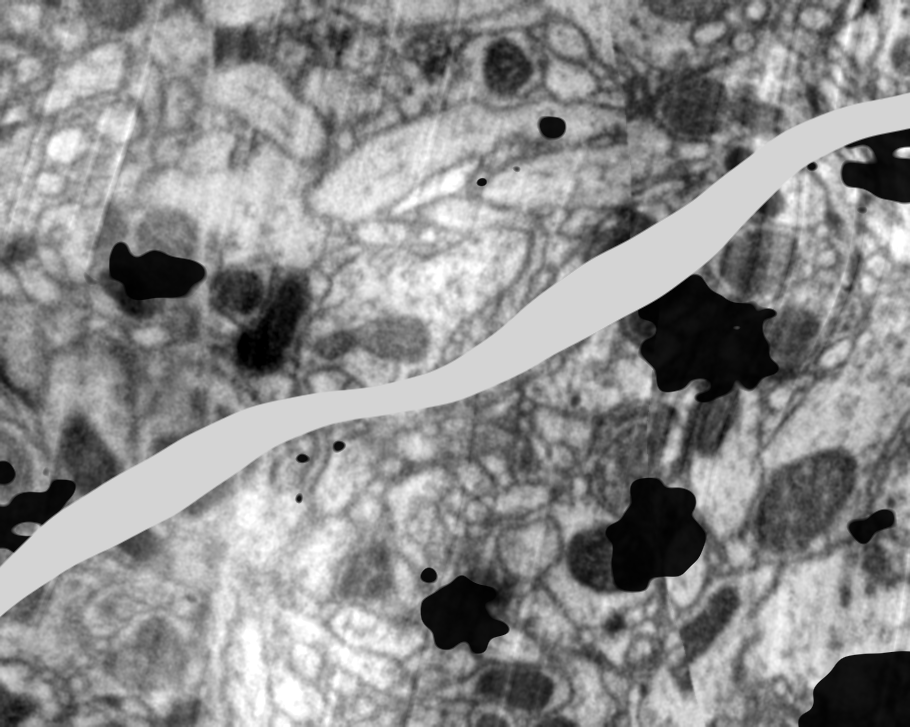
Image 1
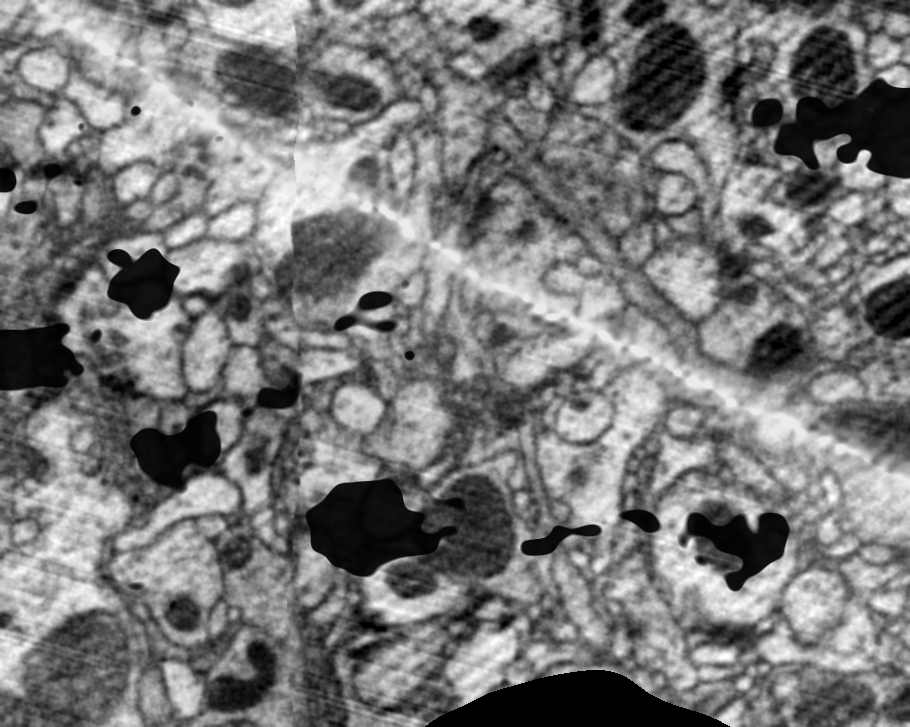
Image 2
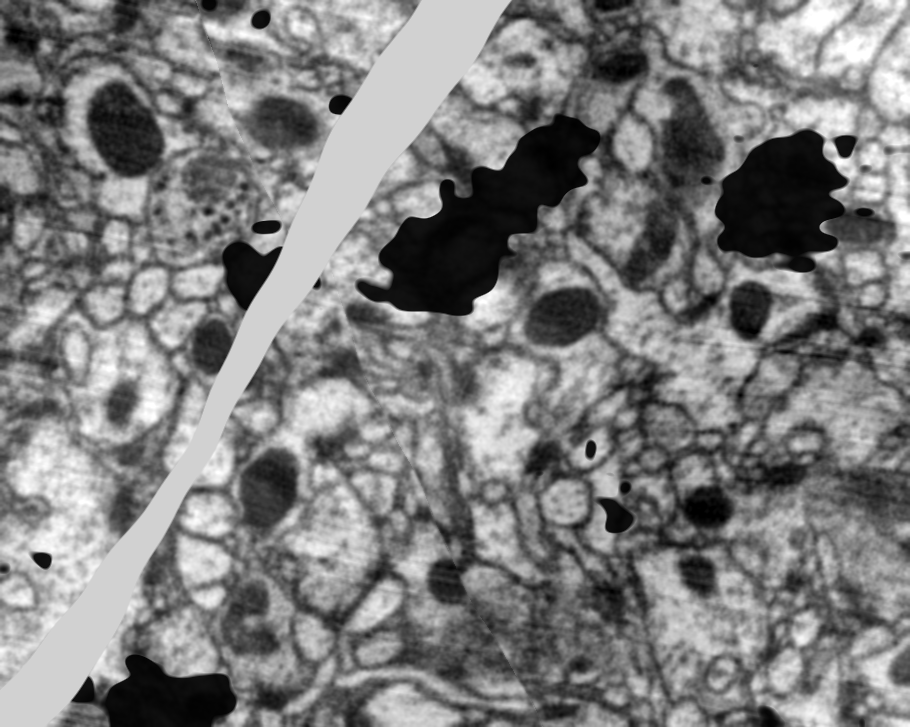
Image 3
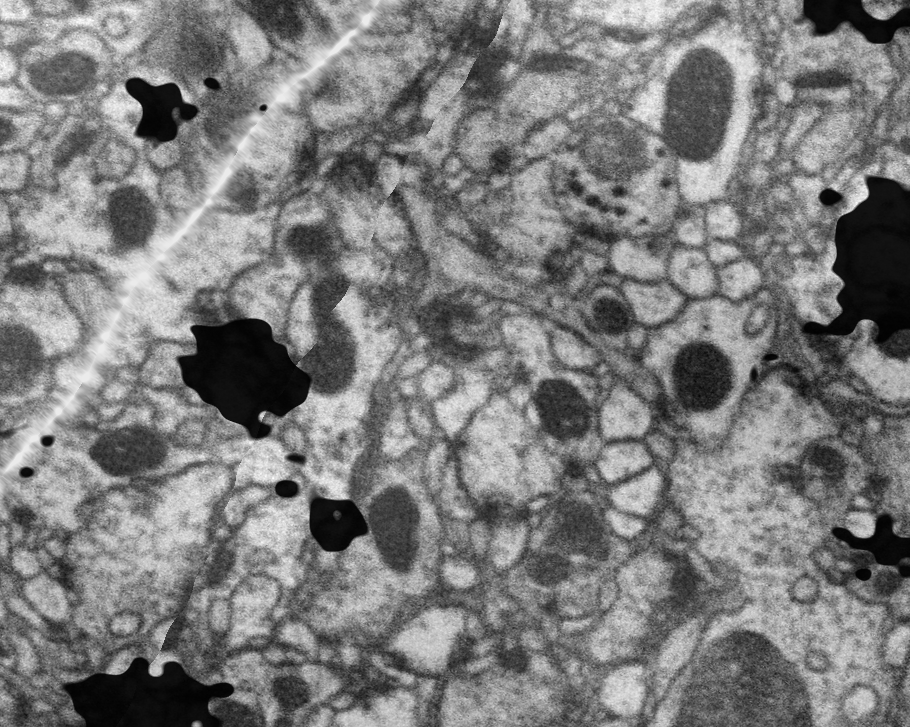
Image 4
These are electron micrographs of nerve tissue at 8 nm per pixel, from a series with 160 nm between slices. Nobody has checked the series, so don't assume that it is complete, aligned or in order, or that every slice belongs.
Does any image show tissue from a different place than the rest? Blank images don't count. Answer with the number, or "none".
1

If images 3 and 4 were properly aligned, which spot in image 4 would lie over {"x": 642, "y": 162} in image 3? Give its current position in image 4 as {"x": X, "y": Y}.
{"x": 246, "y": 77}

